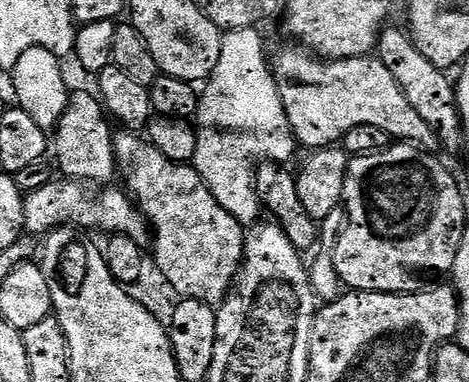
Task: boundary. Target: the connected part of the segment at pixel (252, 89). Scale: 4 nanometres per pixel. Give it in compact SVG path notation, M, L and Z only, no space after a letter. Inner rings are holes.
M257 26L231 28L222 35L219 62L215 62L215 70L200 89L195 117L197 145L191 161L193 168L203 178L207 190L211 190L215 202L219 202L219 206L223 206L223 210L227 210L227 214L231 214L231 218L235 218L243 226L252 226L263 216L255 183L258 164L272 162L284 165L289 162L285 160L299 152L291 122L287 122L287 110L283 110L283 98L279 98L270 57L265 57L265 40L261 37L261 30Z

